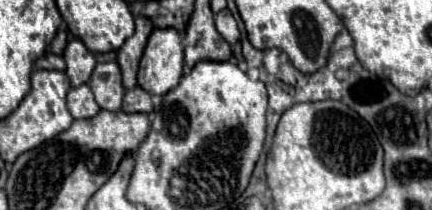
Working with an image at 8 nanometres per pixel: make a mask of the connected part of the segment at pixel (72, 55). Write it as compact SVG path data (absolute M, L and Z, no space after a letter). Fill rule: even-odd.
M71 40L63 52L63 58L67 62L65 74L71 80L71 86L81 86L91 78L91 72L95 68L95 56L85 48L81 40Z

